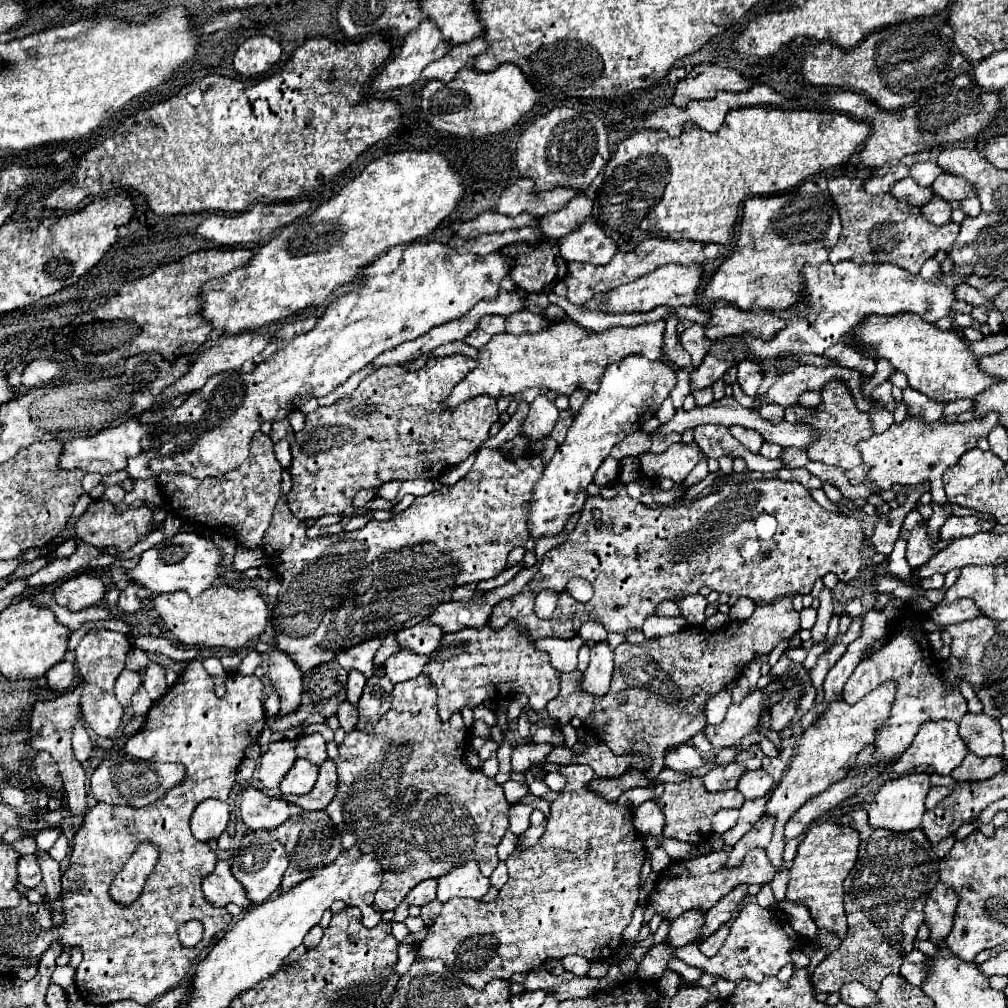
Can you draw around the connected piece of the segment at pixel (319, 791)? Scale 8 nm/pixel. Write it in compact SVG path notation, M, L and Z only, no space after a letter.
M328 758L320 766L318 780L310 794L306 794L306 796L283 795L282 798L300 806L302 810L322 810L330 804L330 800L334 798L334 792L336 792L336 764L334 764L334 760Z

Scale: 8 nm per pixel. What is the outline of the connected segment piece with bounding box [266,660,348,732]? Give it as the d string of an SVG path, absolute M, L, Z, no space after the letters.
M336 660L312 668L304 676L304 690L298 712L286 714L284 720L280 720L280 716L274 716L274 720L268 716L266 726L272 732L282 732L288 726L300 724L314 712L320 712L326 718L330 714L336 714L340 702L346 698L346 678L348 672Z

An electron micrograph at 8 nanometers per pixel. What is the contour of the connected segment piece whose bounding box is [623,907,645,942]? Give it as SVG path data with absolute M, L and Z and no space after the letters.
M637 907L635 909L630 924L625 928L623 932L623 939L625 942L634 940L639 935L644 918L644 912L645 909L641 907Z

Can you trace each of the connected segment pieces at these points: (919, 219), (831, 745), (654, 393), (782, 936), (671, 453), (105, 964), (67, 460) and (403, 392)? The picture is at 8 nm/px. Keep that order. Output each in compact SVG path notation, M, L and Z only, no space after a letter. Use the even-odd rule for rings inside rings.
M838 176L828 182L828 190L838 206L842 218L842 236L834 250L830 252L830 262L852 260L852 262L890 262L902 264L910 272L918 272L924 260L932 258L938 250L946 254L952 250L952 244L960 232L960 224L934 226L922 214L918 206L912 206L908 200L896 200L890 194L868 194L864 190L866 178L848 178Z
M888 680L888 682L880 684L878 688L874 688L870 694L866 694L864 700L860 700L858 704L846 704L844 700L834 702L834 704L830 704L828 712L802 734L800 744L796 748L798 752L792 758L792 766L784 772L780 784L774 788L772 798L766 804L768 816L776 818L774 836L772 836L770 846L766 848L768 858L774 868L782 866L782 852L784 852L782 828L784 828L786 820L808 798L824 792L826 788L830 788L834 782L842 780L850 772L850 768L856 764L856 756L860 754L860 750L874 742L876 730L880 726L884 726L884 722L890 718L890 708L894 704L894 696L896 696L896 682Z
M630 356L606 368L598 392L590 394L590 398L584 402L568 430L566 440L558 446L540 480L534 484L526 520L528 534L534 540L564 532L570 516L582 510L586 502L586 488L592 482L598 466L610 454L612 446L628 434L640 430L644 420L652 418L660 404L668 398L674 384L676 372L664 360L652 362L642 356Z
M746 904L746 906L740 908L738 916L734 918L734 922L730 926L730 934L728 934L724 946L720 948L720 952L714 958L704 956L695 943L688 943L680 948L672 948L672 946L666 944L665 940L663 944L674 950L676 956L684 963L704 970L708 974L722 976L724 980L730 980L730 982L740 982L744 978L752 980L752 982L762 982L768 976L776 976L778 970L784 964L790 964L792 962L790 954L794 950L812 954L812 950L816 946L820 946L828 956L828 954L832 954L834 950L840 948L840 942L842 940L838 938L836 932L826 932L826 930L818 930L814 940L804 940L798 932L792 930L792 926L790 926L790 922L786 918L780 920L780 916L776 916L776 912L766 910L766 908L758 906L758 904Z
M684 442L672 444L662 454L642 452L638 456L640 470L648 480L672 478L674 482L682 482L702 458L704 454L694 442L692 444L684 444Z
M192 660L186 662L184 674L180 674L178 682L170 688L170 692L158 702L154 702L154 706L146 716L146 726L126 742L124 746L126 754L156 760L156 762L180 762L186 774L178 786L170 788L160 800L148 806L132 808L132 806L96 804L92 810L86 812L82 826L74 834L74 850L70 856L70 866L62 872L64 920L62 926L56 928L56 932L54 928L46 932L46 944L42 944L44 946L42 952L46 952L54 942L62 944L64 952L70 952L72 948L80 946L84 958L76 973L75 985L83 988L78 991L84 1002L108 1006L112 1002L126 998L144 1006L152 1004L158 996L174 990L188 976L200 952L206 946L210 946L214 936L226 930L226 926L232 922L232 916L224 908L214 908L212 904L206 904L202 896L200 884L204 876L212 874L216 866L216 852L210 850L206 842L200 842L192 836L188 822L190 822L190 814L202 800L214 798L226 801L228 799L228 792L234 786L236 770L244 760L244 750L248 744L252 744L258 738L262 728L264 728L262 682L256 676L240 676L238 672L230 672L226 682L226 696L218 698L214 694L214 678L206 674L200 660ZM152 836L160 838L160 862L156 864L152 876L148 878L142 896L134 904L130 904L130 908L120 908L112 904L112 900L108 898L108 884L124 868L126 860L134 854L136 846L140 842L150 840ZM188 920L200 920L204 924L204 940L198 944L198 948L184 948L178 940L176 934L178 926L182 926Z
M126 420L116 428L106 428L94 436L82 436L82 438L72 438L62 444L62 454L58 466L62 470L74 470L80 468L84 472L98 472L98 474L112 474L126 468L126 460L130 456L138 456L142 452L140 448L140 438L146 434L148 426L140 424L136 420Z
M452 354L446 358L430 356L428 362L418 370L408 370L404 366L378 368L366 376L354 394L340 398L336 404L318 408L306 416L306 426L302 432L294 434L290 444L292 450L292 490L286 500L290 512L298 520L314 518L326 514L342 514L358 490L362 488L380 488L390 480L436 480L444 468L458 466L470 454L474 454L488 438L490 428L498 422L497 401L489 396L477 396L452 408L442 406L452 388L476 366L476 360L464 354Z

